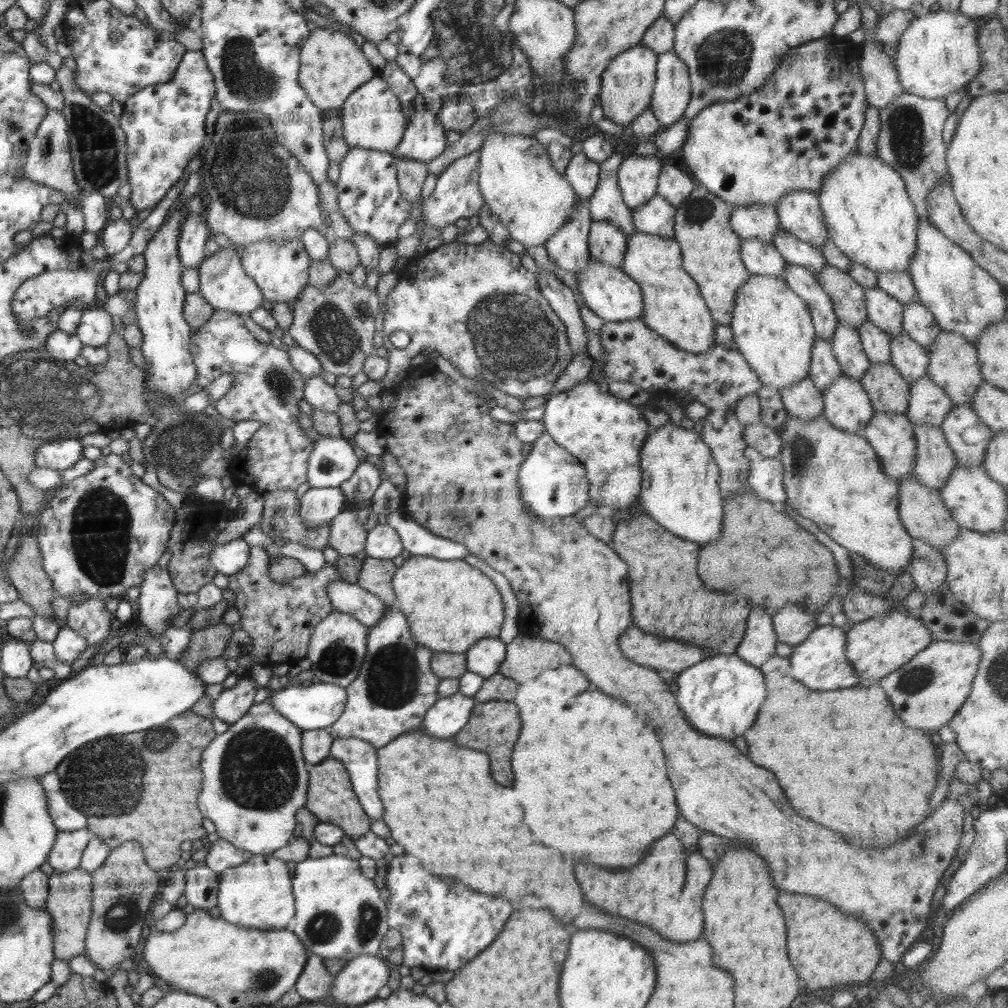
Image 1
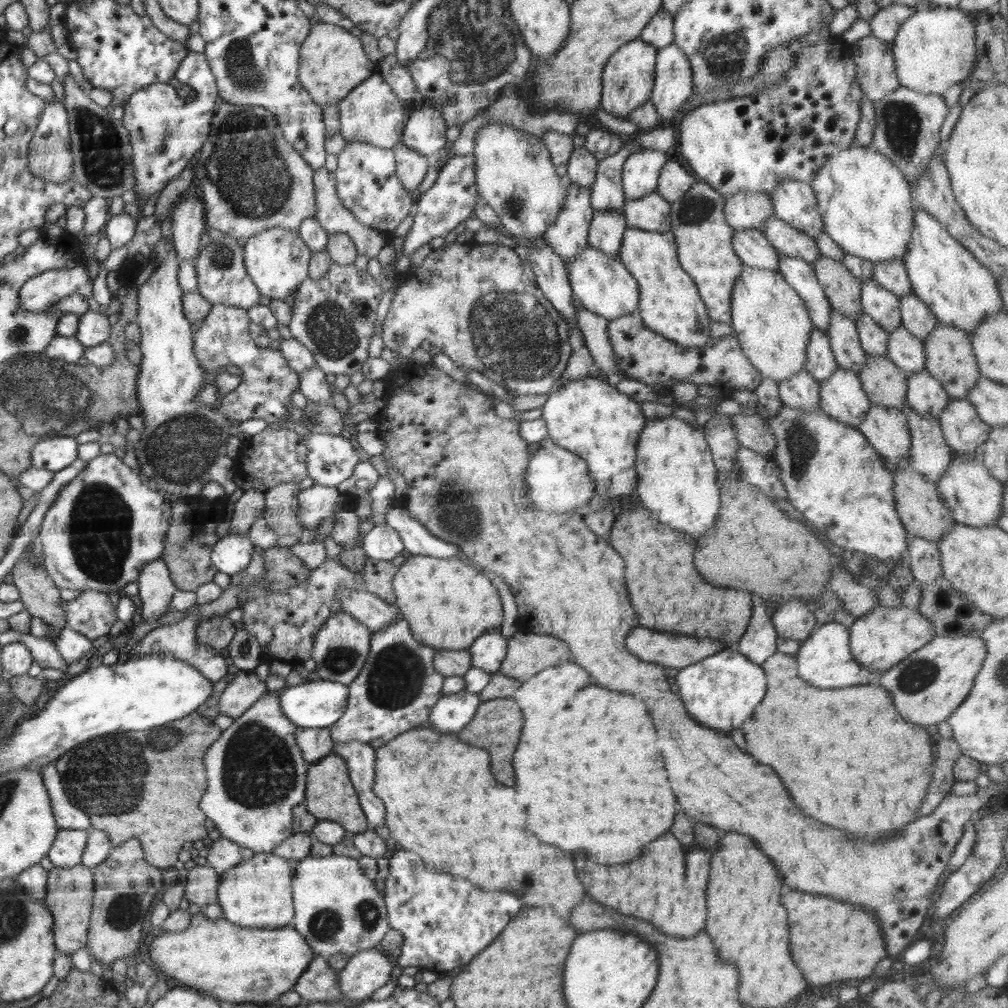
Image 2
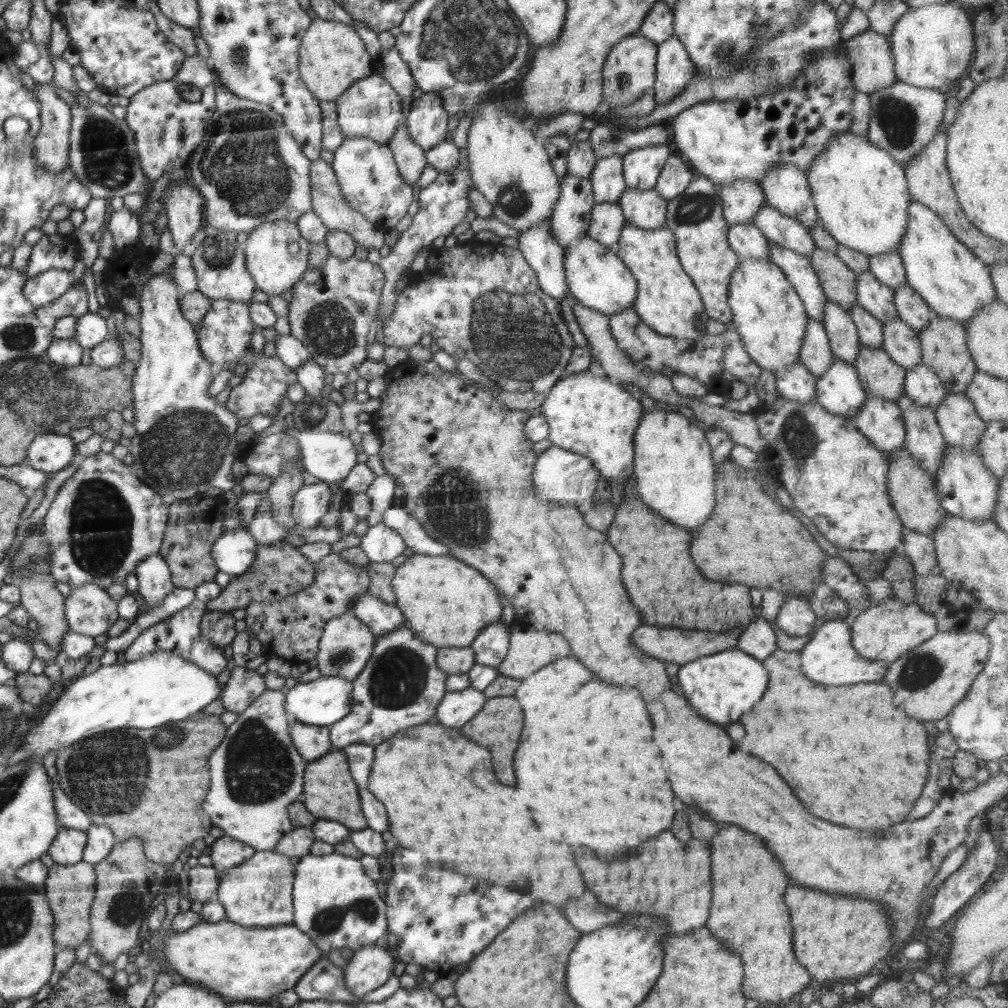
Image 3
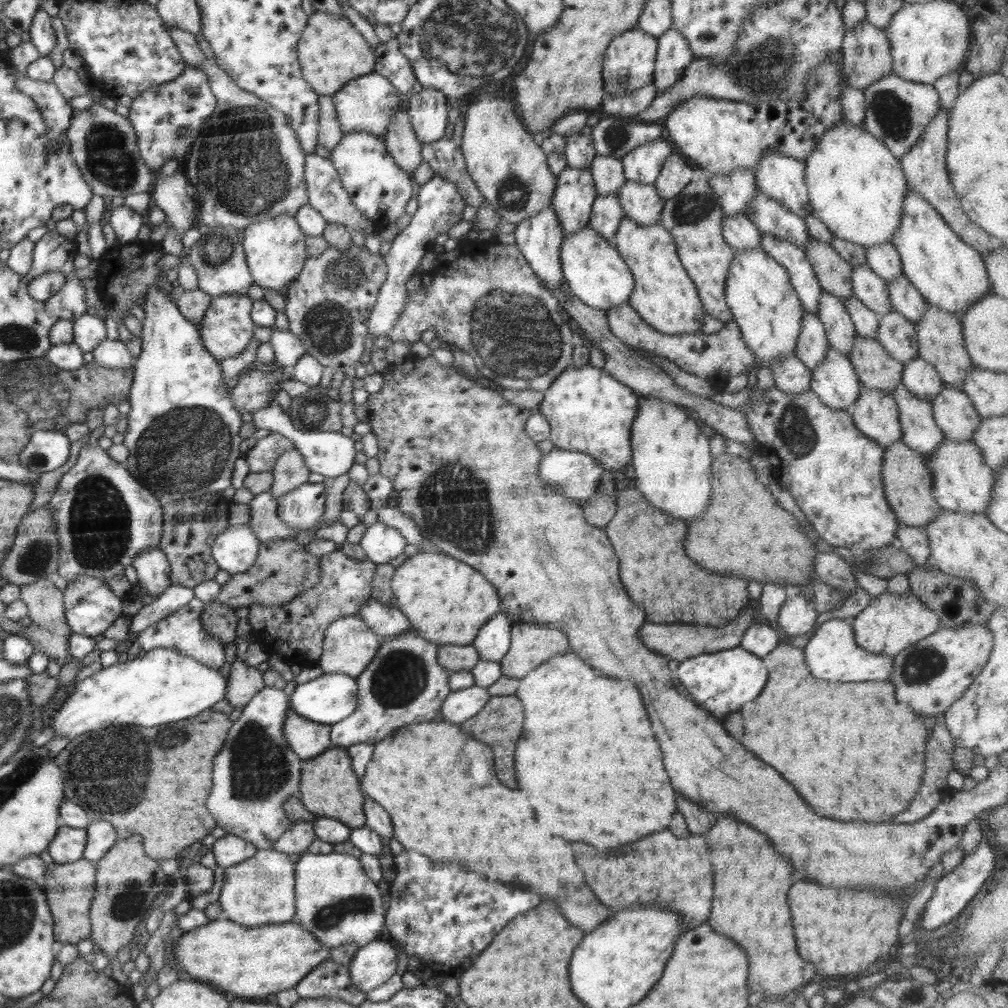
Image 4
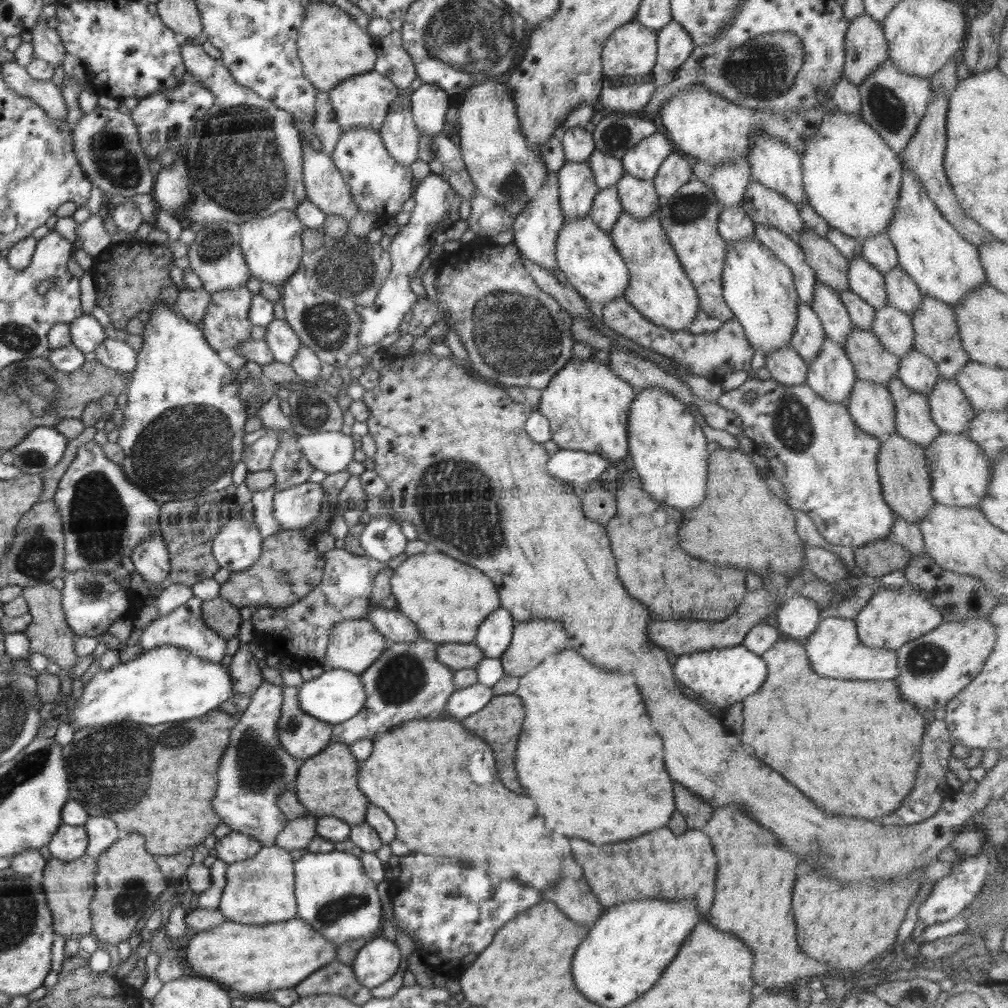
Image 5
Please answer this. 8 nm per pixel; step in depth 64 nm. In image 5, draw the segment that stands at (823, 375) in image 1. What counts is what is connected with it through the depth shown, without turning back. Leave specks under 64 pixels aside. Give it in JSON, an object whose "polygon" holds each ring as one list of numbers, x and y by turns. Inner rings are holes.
{"polygon":[[799,302,796,316,796,327,789,345,805,363,814,361,820,353,820,347,824,345,824,330,818,315,807,302]]}

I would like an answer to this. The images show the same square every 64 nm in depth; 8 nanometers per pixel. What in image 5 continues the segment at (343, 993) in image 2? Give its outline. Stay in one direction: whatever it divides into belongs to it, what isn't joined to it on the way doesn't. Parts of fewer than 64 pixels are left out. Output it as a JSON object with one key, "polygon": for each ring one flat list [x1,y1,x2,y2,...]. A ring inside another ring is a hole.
{"polygon":[[376,935,358,951,354,959,354,974,366,988,376,988,386,982,400,966,400,950,394,941]]}

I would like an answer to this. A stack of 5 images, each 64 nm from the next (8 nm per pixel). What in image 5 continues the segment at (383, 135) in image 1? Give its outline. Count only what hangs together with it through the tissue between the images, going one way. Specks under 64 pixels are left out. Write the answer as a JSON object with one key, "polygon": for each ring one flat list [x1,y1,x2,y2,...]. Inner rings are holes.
{"polygon":[[374,70,344,79,329,90,329,99,336,113,336,121,343,132,356,127,379,131,386,119,390,104,402,91,383,74]]}

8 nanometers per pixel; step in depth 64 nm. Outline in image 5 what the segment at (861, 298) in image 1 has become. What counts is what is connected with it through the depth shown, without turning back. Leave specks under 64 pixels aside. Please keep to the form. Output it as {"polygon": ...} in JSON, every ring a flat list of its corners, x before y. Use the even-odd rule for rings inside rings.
{"polygon":[[804,227,796,242,804,251,806,262,814,270,817,280,838,293,840,293,840,290,849,288,849,261,847,258,844,258,843,254,840,254,840,251,831,242,828,242,826,237,822,238,817,232]]}

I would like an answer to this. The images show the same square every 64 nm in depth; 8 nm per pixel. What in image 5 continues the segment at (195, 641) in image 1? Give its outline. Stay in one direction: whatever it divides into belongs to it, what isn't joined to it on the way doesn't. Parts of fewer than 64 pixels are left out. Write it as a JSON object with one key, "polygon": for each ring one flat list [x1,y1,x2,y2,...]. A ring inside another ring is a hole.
{"polygon":[[220,596,204,601,201,607,204,624,215,630,226,641,238,633,244,612]]}

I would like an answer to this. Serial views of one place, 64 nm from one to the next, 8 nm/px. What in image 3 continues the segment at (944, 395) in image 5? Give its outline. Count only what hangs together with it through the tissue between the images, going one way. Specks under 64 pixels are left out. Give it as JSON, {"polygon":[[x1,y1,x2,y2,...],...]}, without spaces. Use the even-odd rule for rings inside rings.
{"polygon":[[964,393,946,394,935,410,935,415,942,436,949,446,977,448,988,426]]}

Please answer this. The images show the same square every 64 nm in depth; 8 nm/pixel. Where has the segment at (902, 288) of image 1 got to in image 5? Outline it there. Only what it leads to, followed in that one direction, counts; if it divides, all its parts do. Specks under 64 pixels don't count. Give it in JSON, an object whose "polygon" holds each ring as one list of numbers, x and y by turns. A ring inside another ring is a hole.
{"polygon":[[886,233,869,236,861,240,863,258,875,266,883,275,899,266,897,252]]}

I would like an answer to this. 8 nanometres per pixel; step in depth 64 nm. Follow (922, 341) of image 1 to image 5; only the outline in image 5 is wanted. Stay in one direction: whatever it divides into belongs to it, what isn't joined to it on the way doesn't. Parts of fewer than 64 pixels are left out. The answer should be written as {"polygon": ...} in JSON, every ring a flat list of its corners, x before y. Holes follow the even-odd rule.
{"polygon":[[899,266,884,274,888,303,906,314,914,314,923,296,916,282]]}

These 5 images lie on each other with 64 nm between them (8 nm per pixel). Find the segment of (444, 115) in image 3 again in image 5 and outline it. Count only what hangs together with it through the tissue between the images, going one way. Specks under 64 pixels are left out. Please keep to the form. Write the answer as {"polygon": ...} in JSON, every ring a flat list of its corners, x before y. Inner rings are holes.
{"polygon":[[424,84,410,90,411,112,414,125,421,134,439,134,449,109,448,93,436,84]]}

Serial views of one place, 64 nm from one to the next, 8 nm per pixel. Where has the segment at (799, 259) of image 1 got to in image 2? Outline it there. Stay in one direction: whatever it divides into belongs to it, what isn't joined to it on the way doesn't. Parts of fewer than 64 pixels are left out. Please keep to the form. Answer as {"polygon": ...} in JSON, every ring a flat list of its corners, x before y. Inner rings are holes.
{"polygon":[[775,214,765,220,762,232,768,242,782,254,801,258,813,266,821,256,814,238,802,234,797,228,792,228]]}

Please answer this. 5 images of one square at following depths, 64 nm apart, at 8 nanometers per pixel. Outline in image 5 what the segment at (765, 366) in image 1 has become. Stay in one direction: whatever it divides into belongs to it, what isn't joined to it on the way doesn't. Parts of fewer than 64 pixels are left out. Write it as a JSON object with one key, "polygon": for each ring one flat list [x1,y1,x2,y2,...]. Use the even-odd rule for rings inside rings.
{"polygon":[[754,236,739,242,728,242,722,271,723,297,741,324,748,343,763,355,788,347,799,307,791,270]]}

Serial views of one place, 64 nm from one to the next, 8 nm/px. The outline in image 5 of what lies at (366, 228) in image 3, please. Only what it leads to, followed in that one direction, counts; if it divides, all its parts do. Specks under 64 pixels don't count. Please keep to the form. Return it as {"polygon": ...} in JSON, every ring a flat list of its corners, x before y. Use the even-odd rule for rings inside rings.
{"polygon":[[300,132,300,140,303,154,303,181,307,199,319,207,326,215,334,214,341,216,344,220,350,222,359,208,353,201,349,186,344,182,340,171,333,163,331,155,315,151,306,136]]}

